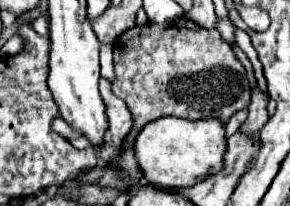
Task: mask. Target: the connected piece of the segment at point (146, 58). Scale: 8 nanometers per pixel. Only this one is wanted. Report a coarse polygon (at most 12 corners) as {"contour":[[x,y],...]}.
{"contour":[[187,17],[127,29],[111,91],[133,129],[83,183],[141,175],[135,133],[173,115],[227,123],[251,89],[231,45]]}

